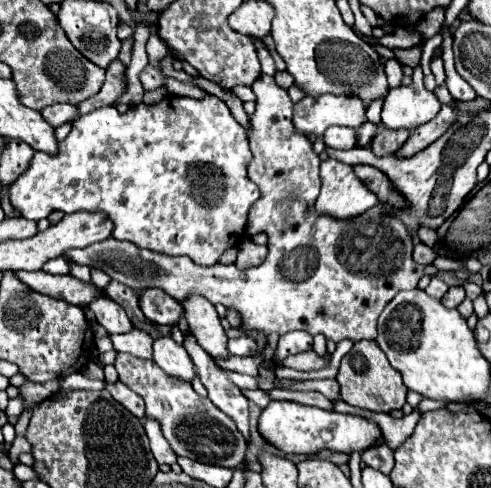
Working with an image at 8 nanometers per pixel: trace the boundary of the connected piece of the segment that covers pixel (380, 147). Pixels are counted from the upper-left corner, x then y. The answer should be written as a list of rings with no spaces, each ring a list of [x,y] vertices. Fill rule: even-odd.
[[[384,128],[380,134],[376,134],[372,138],[370,150],[376,156],[390,156],[390,154],[398,152],[398,148],[406,142],[406,138],[408,138],[408,130],[388,130],[388,128]]]

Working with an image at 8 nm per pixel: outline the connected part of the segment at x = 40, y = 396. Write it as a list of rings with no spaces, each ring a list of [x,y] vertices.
[[[48,380],[48,382],[44,382],[44,384],[26,382],[26,384],[18,386],[18,388],[20,388],[20,394],[24,396],[26,406],[28,406],[28,404],[32,404],[32,402],[44,400],[44,398],[52,396],[54,392],[58,392],[58,390],[60,390],[60,384],[58,384],[58,380]]]

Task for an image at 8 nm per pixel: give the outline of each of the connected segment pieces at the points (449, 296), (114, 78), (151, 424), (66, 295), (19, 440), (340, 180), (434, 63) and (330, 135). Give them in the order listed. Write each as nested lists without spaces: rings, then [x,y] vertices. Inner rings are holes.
[[[452,286],[452,288],[444,294],[442,304],[444,304],[444,306],[448,306],[448,308],[456,308],[464,298],[466,298],[464,288],[462,288],[462,286]]]
[[[118,58],[112,60],[112,66],[106,68],[106,82],[104,82],[104,86],[100,88],[100,92],[96,96],[92,96],[92,98],[84,100],[80,106],[76,106],[78,108],[76,118],[84,116],[90,110],[96,110],[100,106],[114,104],[126,92],[126,88],[128,88],[124,76],[126,76],[126,66]]]
[[[146,420],[144,422],[144,428],[146,428],[146,434],[150,438],[150,448],[152,448],[152,454],[156,458],[158,464],[168,464],[172,466],[176,462],[176,454],[172,452],[170,444],[164,440],[162,436],[162,430],[160,430],[160,424],[156,420]]]
[[[44,270],[14,272],[14,274],[18,280],[22,280],[34,292],[40,292],[40,294],[46,294],[46,296],[52,296],[58,300],[66,300],[68,304],[74,304],[74,306],[82,306],[82,304],[88,306],[98,292],[98,288],[92,288],[90,284],[80,282],[78,278],[74,278],[70,274],[54,276]]]
[[[16,435],[16,438],[11,444],[11,448],[9,451],[9,458],[13,464],[17,463],[17,458],[21,453],[31,453],[32,446],[28,443],[25,437]]]
[[[328,158],[320,164],[322,190],[316,200],[318,216],[332,216],[336,220],[350,220],[364,214],[378,204],[374,192],[366,188],[352,172],[352,166]]]
[[[432,58],[430,62],[430,68],[434,75],[437,86],[442,85],[446,79],[444,63],[442,58]]]
[[[332,126],[328,128],[328,132],[324,132],[324,144],[336,150],[348,150],[356,146],[356,136],[352,128],[340,128],[340,126]]]

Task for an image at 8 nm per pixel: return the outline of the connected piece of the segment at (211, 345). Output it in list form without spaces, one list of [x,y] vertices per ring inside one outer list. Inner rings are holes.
[[[190,296],[182,304],[186,310],[186,322],[190,324],[196,342],[212,358],[228,358],[228,336],[220,324],[216,308],[202,296]]]

